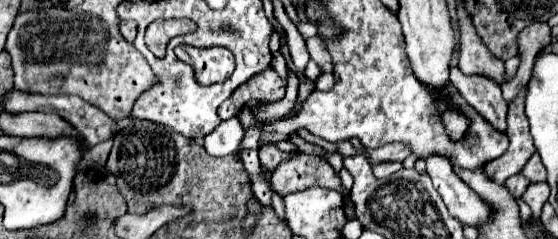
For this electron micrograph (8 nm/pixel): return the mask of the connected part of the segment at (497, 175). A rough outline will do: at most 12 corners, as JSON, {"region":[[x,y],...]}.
{"region":[[525,90],[509,106],[509,150],[483,164],[497,184],[519,174],[535,152],[523,112]]}

